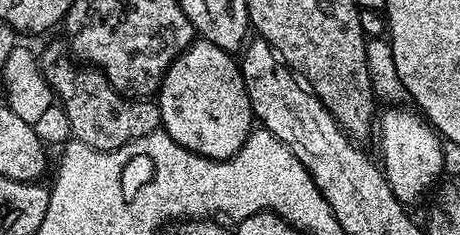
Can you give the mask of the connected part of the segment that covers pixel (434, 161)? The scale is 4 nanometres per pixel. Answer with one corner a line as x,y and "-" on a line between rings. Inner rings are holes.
388,108
379,117
376,126
376,137
380,140
380,162
383,174
386,175
393,194
400,203
412,206
431,186
439,181
438,176
444,168
444,152
441,137
436,130
417,113
410,113
406,108

